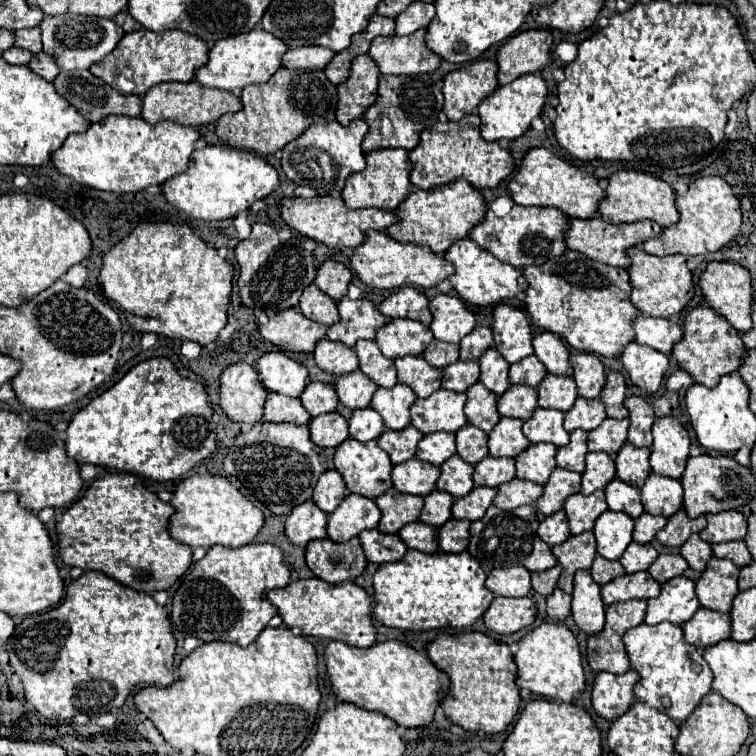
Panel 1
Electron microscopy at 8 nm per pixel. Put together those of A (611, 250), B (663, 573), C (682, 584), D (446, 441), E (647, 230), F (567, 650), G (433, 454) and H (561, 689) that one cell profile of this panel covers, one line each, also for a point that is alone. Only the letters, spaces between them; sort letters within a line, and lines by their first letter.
A E
B
C
D G
F H

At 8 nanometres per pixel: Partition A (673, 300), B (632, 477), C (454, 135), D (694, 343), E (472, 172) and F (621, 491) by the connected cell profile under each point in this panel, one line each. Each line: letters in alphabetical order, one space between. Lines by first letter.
A
B
C E
D
F

